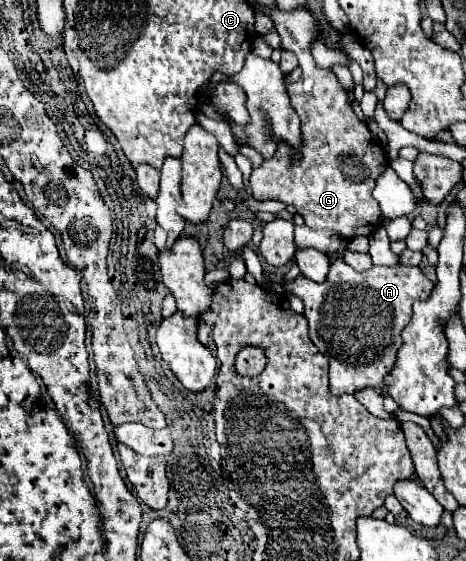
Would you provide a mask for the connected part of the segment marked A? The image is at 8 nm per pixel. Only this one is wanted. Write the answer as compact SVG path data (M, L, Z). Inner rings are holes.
M338 257L332 261L328 279L324 283L314 283L304 275L298 275L292 281L282 281L282 287L286 297L296 295L298 299L302 299L306 309L304 317L310 323L310 339L330 363L330 391L332 395L344 395L356 393L364 387L374 387L384 381L384 377L390 373L390 367L394 365L398 347L402 345L400 333L402 327L410 321L412 303L418 299L428 299L434 283L424 277L420 267L372 267L358 273Z

